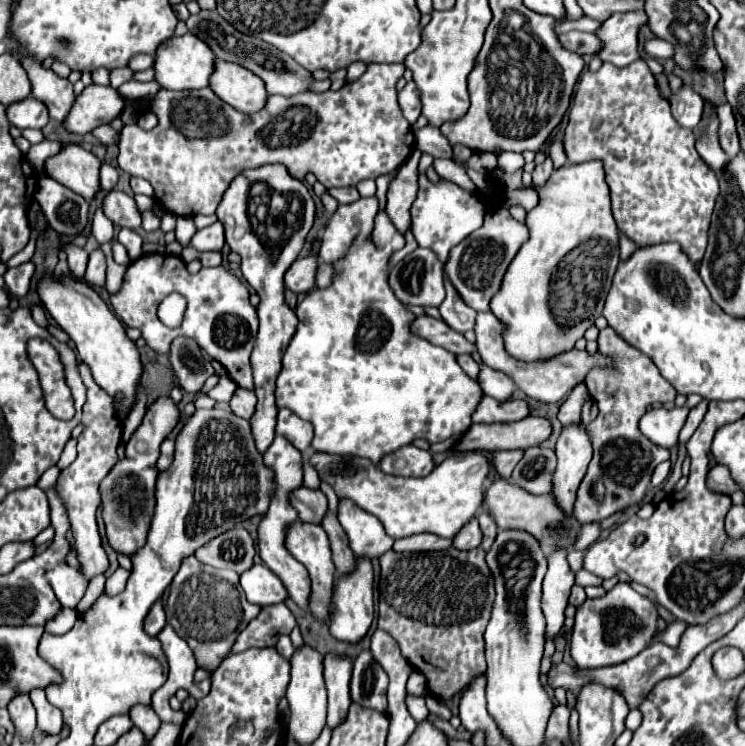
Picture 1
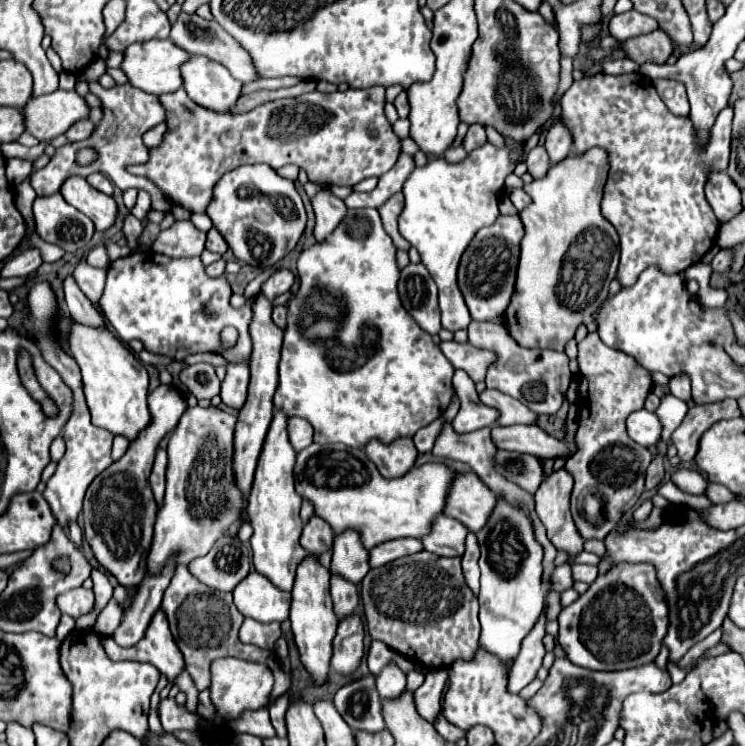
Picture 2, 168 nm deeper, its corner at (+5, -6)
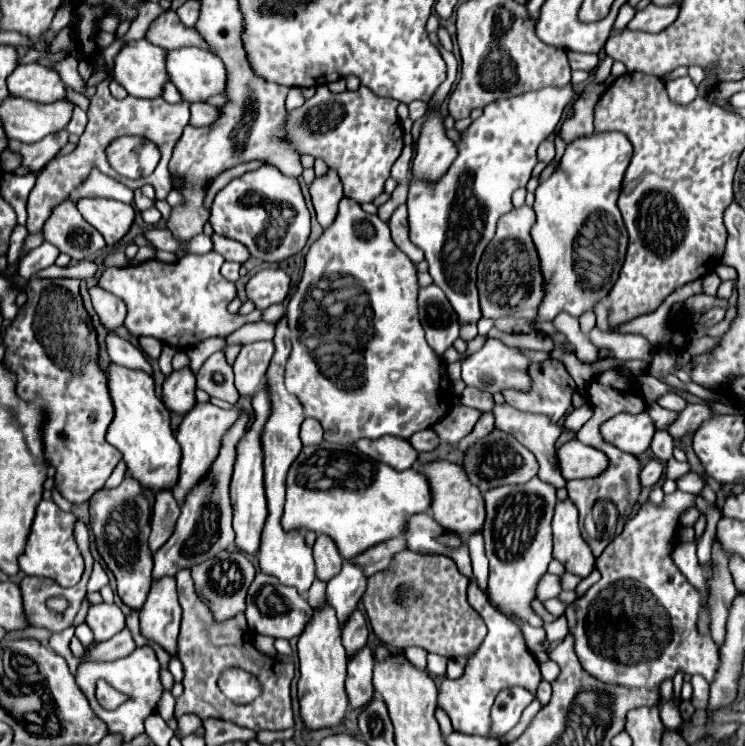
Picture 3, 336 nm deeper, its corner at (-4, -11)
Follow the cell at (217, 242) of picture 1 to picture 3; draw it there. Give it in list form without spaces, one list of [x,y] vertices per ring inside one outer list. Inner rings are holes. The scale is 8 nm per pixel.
[[[214,234],[212,240],[214,240],[214,250],[218,250],[218,252],[220,252],[226,260],[230,260],[230,262],[244,264],[244,262],[250,258],[248,248],[242,246],[240,242],[234,242],[234,240],[224,238],[224,236],[218,236],[218,234]]]

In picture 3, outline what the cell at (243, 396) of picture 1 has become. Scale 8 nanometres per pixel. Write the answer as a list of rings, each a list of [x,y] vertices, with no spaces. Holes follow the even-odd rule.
[[[258,340],[252,344],[246,344],[236,362],[234,362],[234,376],[236,376],[236,388],[240,394],[256,394],[262,376],[270,364],[270,356],[274,354],[272,340]]]

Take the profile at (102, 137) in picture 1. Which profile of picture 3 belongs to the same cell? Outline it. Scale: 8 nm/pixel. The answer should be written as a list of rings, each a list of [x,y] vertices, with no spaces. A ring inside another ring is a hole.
[[[74,104],[74,112],[72,112],[72,120],[68,122],[68,126],[66,126],[66,130],[70,132],[70,134],[82,134],[84,132],[84,128],[86,128],[86,112],[80,108],[80,106],[76,106]]]

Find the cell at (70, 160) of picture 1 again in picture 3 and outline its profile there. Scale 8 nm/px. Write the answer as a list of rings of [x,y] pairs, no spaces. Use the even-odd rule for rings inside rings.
[[[86,198],[76,202],[80,214],[104,236],[108,246],[114,246],[130,230],[134,222],[134,208],[106,198]]]

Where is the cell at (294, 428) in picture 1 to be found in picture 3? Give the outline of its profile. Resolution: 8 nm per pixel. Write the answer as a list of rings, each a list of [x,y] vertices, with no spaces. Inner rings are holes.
[[[306,418],[304,424],[302,424],[302,430],[300,430],[300,438],[302,438],[302,444],[320,444],[322,442],[322,424],[314,418]]]

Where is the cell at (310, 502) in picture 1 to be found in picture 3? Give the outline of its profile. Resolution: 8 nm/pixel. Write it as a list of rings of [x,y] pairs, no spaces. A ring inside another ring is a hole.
[[[318,536],[314,542],[314,560],[316,560],[316,578],[328,582],[342,570],[342,556],[334,548],[334,542],[328,536]]]

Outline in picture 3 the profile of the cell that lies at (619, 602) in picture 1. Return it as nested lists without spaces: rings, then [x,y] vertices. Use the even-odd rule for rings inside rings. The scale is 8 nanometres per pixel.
[[[676,490],[672,494],[666,494],[662,504],[654,504],[650,500],[646,500],[640,510],[636,512],[634,518],[630,518],[622,530],[620,536],[616,536],[612,540],[610,546],[606,546],[604,554],[596,558],[596,568],[600,572],[600,580],[582,596],[582,598],[576,598],[572,604],[566,606],[566,618],[568,618],[568,630],[572,632],[574,636],[574,652],[582,664],[582,668],[594,676],[596,680],[604,682],[604,684],[618,684],[618,686],[624,686],[624,688],[646,688],[646,690],[654,690],[658,688],[666,678],[672,678],[676,672],[684,672],[684,674],[704,674],[704,678],[710,682],[714,680],[714,672],[718,668],[718,646],[714,644],[714,640],[710,636],[704,636],[698,632],[698,614],[700,614],[700,592],[686,580],[686,576],[678,570],[678,566],[674,564],[672,560],[672,552],[678,544],[678,530],[680,530],[680,516],[688,510],[688,508],[694,508],[696,504],[696,496],[694,494],[686,494],[682,490]]]

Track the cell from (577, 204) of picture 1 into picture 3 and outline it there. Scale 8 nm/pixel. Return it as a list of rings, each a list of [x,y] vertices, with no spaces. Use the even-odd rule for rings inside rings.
[[[592,132],[590,136],[580,136],[566,146],[566,152],[552,176],[536,188],[536,222],[532,228],[532,240],[540,256],[542,274],[546,274],[546,296],[540,304],[538,320],[552,322],[560,312],[568,312],[578,318],[582,312],[592,310],[598,300],[608,296],[608,290],[618,278],[626,256],[628,234],[616,202],[620,196],[624,172],[632,160],[632,152],[634,148],[622,132]]]

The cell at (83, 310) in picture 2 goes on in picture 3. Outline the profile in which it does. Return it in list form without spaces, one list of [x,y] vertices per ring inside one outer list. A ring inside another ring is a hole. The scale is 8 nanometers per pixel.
[[[110,334],[106,338],[106,346],[108,346],[108,354],[110,354],[110,360],[118,366],[124,366],[124,368],[130,368],[130,370],[142,370],[146,374],[152,376],[152,366],[150,362],[146,360],[146,356],[142,354],[140,348],[132,346],[130,342],[126,342],[124,338],[120,338],[118,334]]]

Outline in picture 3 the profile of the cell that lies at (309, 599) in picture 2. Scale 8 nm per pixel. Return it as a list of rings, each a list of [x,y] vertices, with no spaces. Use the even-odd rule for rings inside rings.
[[[330,606],[314,612],[312,622],[306,626],[306,632],[298,640],[298,658],[300,658],[300,680],[298,680],[298,700],[300,700],[300,718],[308,730],[334,728],[344,722],[348,710],[348,696],[344,690],[346,680],[346,650],[342,648],[338,618]]]

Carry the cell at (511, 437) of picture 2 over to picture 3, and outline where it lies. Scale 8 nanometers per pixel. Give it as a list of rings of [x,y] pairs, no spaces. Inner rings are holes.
[[[578,440],[566,442],[558,450],[558,460],[562,476],[566,476],[566,480],[596,478],[608,468],[608,456],[602,450],[590,448]]]

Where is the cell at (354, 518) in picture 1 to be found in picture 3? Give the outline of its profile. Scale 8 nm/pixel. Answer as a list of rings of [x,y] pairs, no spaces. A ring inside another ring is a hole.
[[[344,560],[342,572],[334,576],[334,580],[330,580],[326,588],[326,604],[330,604],[336,610],[340,628],[356,610],[364,588],[366,588],[364,572],[360,568],[354,568],[354,564],[348,564],[348,560]]]

